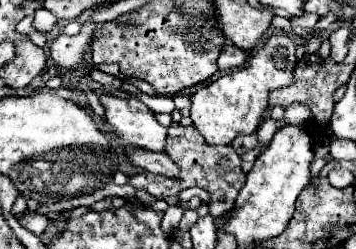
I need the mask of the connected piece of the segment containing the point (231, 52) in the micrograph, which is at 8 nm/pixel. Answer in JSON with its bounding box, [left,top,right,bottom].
[217,45,247,71]

